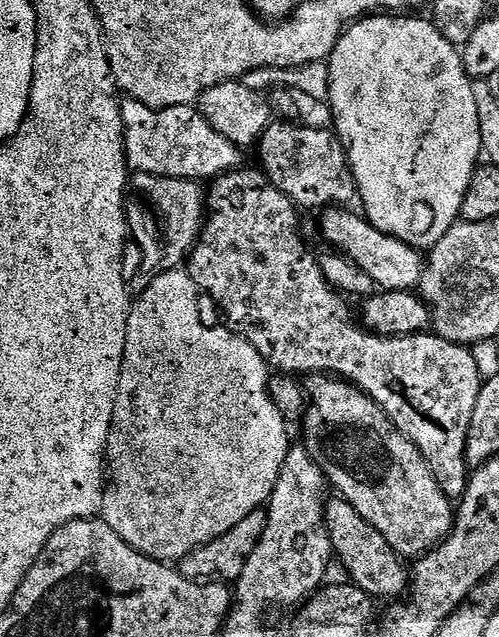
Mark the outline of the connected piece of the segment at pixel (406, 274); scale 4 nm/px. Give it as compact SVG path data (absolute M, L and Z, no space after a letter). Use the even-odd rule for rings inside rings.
M328 209L323 212L320 227L324 230L324 239L333 243L340 251L345 251L356 262L356 267L380 291L412 291L419 284L423 262L419 250L409 247L400 239L390 237L374 229L367 219L348 211ZM420 255L420 257L419 257Z

